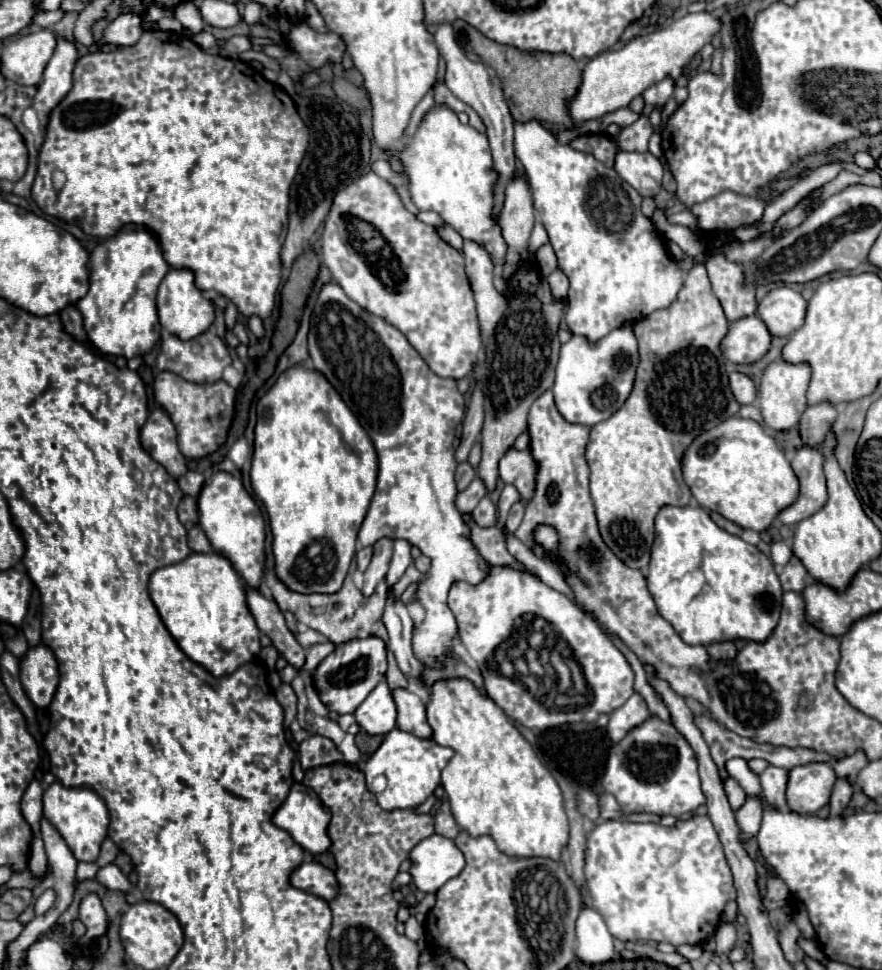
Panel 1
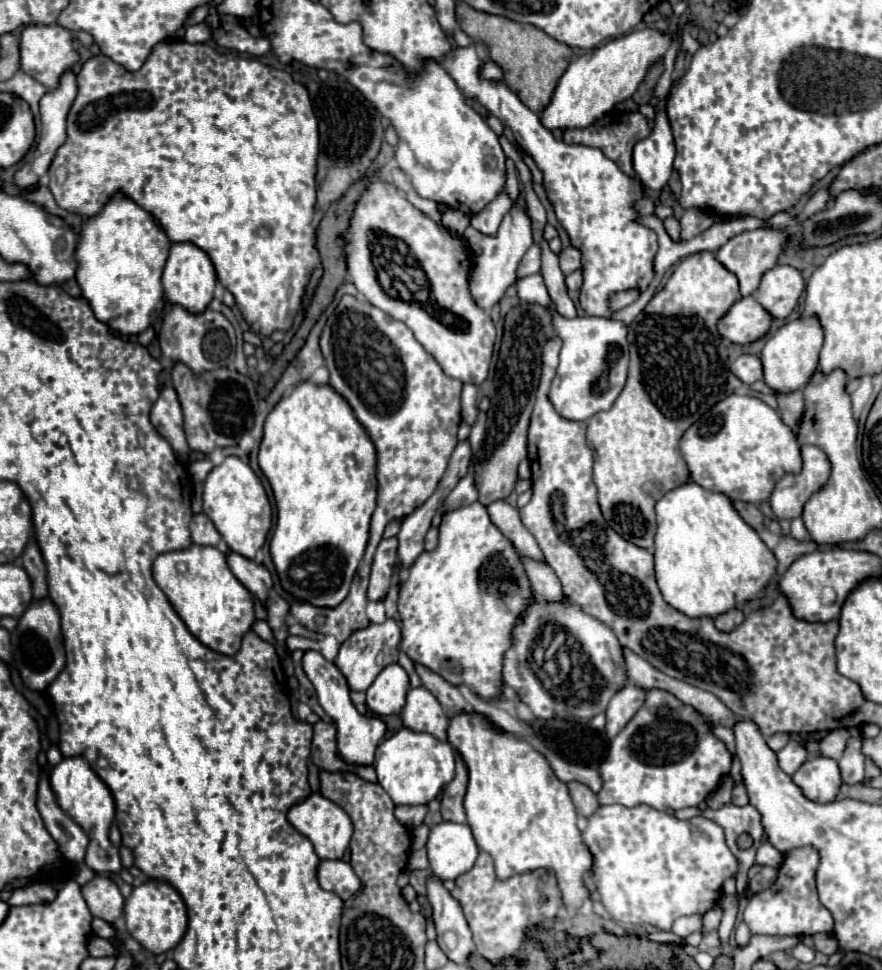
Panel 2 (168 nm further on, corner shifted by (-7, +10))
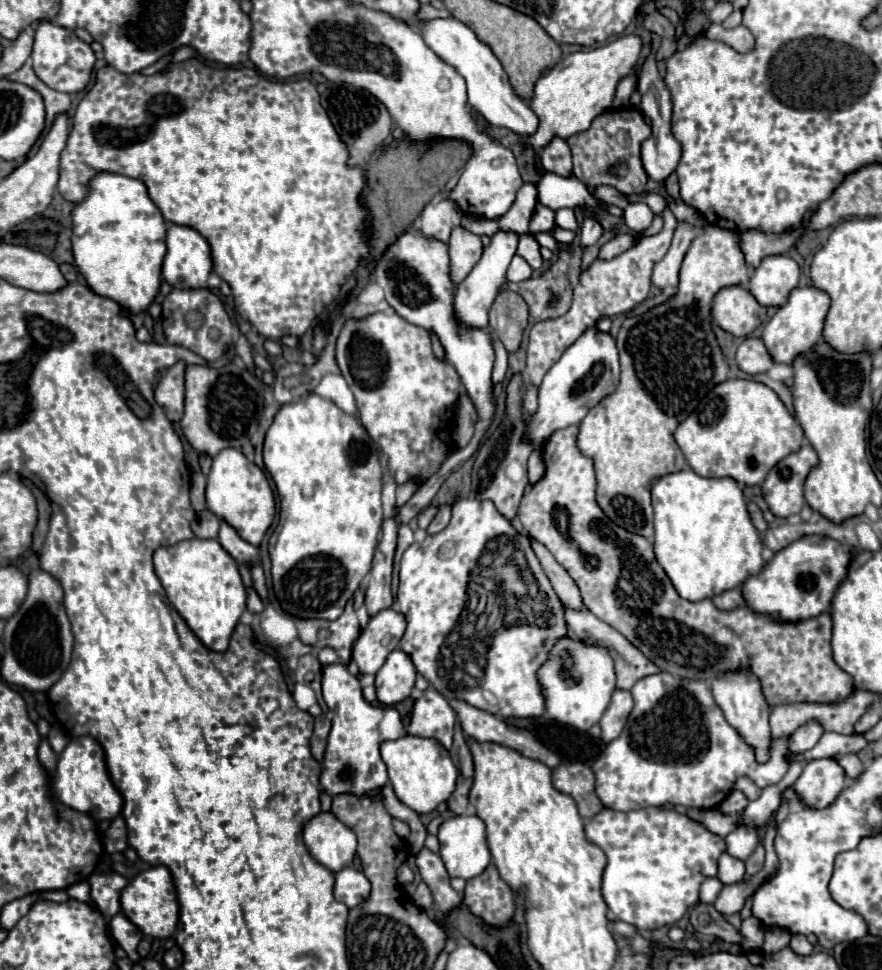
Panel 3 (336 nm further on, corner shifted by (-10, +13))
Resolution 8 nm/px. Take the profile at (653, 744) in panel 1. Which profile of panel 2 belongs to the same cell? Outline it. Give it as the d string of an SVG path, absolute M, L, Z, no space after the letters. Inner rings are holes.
M650 689L644 707L610 741L610 751L600 765L604 787L598 799L602 805L650 805L660 811L696 807L730 773L730 765L728 749L710 733L706 719L694 707L680 703L668 691Z

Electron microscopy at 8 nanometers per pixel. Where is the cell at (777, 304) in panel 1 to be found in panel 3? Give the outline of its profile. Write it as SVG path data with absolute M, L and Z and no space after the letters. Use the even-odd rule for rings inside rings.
M785 254L767 256L749 278L749 292L761 306L779 308L799 284L799 264Z

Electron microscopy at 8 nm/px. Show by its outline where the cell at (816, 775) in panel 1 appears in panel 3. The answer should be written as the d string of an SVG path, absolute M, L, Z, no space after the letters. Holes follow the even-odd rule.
M833 758L811 760L805 764L793 790L801 804L809 808L827 808L845 788L845 770Z

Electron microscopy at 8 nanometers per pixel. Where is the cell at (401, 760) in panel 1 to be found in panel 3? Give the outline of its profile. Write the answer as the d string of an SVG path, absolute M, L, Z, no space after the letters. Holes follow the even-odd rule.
M403 736L393 742L381 744L381 756L389 770L391 786L397 798L415 810L417 814L431 814L435 808L445 802L455 788L457 768L453 766L447 750L431 738L417 738L417 736Z

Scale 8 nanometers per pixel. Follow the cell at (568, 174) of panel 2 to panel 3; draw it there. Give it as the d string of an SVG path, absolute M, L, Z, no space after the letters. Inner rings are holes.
M433 18L433 20L421 20L419 32L425 40L425 44L449 66L453 66L467 82L467 102L471 108L481 114L489 124L493 126L505 126L519 136L533 134L537 130L537 116L533 110L513 92L505 70L501 68L501 62L493 56L491 48L487 44L481 44L475 36L475 32L461 24L457 18Z

